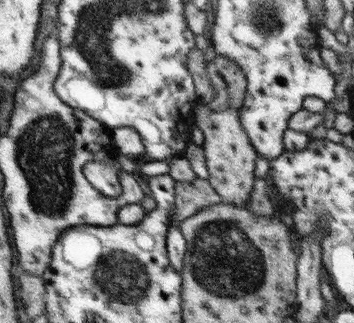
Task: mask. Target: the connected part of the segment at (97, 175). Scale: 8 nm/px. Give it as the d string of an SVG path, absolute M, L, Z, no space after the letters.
M117 159L113 162L89 162L83 168L84 177L91 186L95 187L105 196L119 196L120 182L117 171L121 169Z

